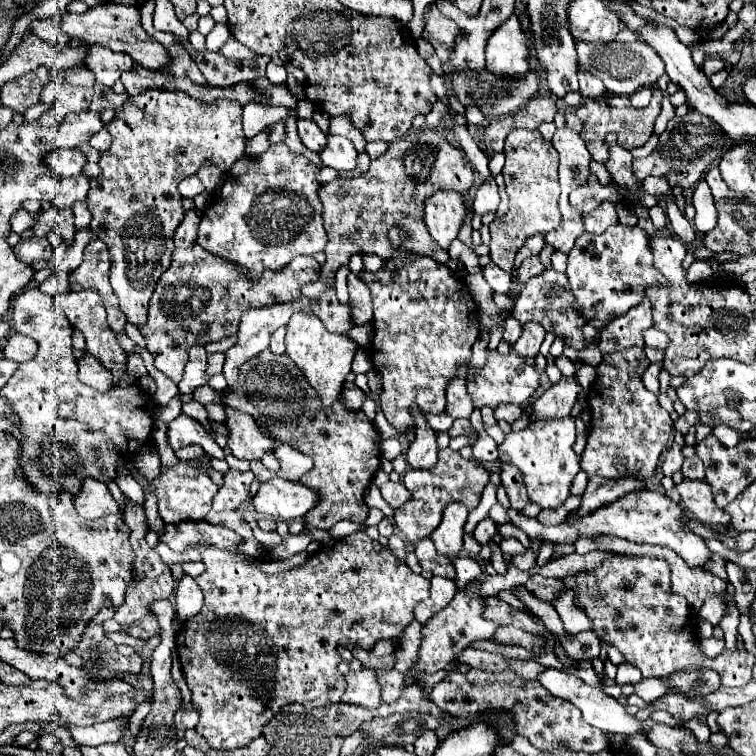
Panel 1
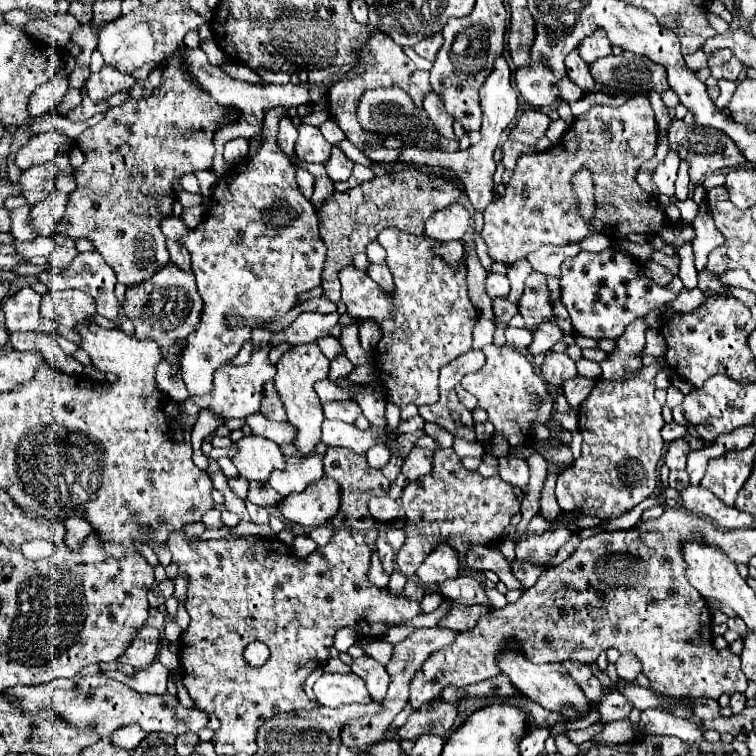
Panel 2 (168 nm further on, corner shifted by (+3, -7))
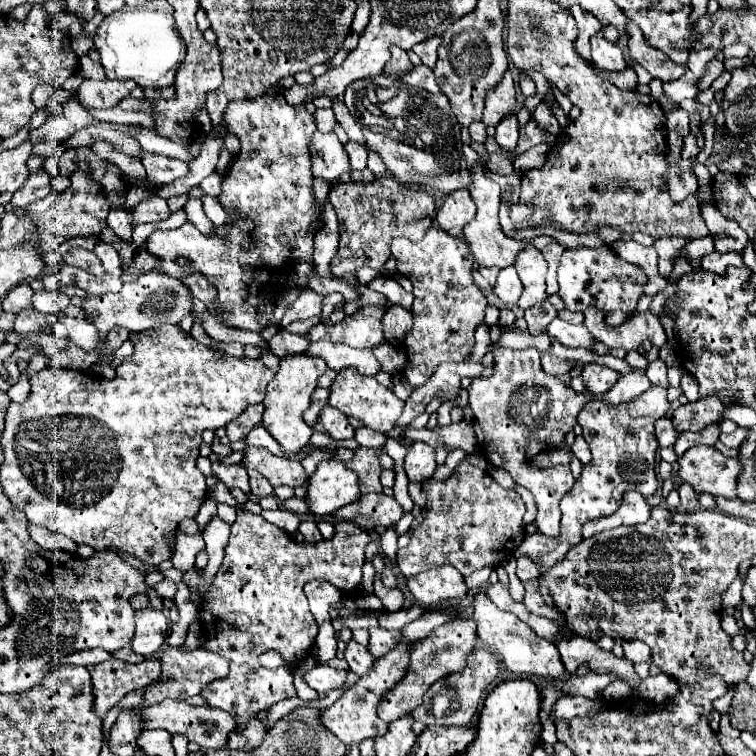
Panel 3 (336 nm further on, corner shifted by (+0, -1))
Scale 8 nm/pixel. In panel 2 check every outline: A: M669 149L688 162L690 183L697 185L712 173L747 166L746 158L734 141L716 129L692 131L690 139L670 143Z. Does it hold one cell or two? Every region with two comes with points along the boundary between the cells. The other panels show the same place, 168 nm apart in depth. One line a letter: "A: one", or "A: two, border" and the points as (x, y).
A: one

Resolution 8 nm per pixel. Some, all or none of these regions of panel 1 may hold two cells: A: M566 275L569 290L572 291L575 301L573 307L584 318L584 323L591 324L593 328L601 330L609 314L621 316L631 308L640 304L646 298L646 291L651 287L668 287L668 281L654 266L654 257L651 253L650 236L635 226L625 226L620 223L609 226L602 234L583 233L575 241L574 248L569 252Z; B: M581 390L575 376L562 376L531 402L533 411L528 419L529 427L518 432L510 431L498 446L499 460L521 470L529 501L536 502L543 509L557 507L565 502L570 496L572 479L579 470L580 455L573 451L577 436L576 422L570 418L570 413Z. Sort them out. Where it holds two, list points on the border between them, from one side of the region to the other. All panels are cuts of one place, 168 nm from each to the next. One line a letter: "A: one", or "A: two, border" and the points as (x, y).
A: one
B: two, border (569, 416), (564, 415), (554, 419), (542, 419), (529, 423)

